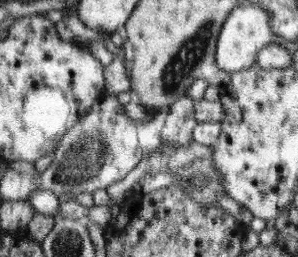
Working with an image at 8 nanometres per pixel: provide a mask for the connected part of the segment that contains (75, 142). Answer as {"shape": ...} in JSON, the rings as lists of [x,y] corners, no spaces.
{"shape":[[[112,92],[94,103],[86,117],[58,142],[51,165],[40,174],[40,189],[48,189],[57,197],[72,195],[74,199],[80,193],[93,194],[98,189],[106,189],[133,171],[143,159],[142,148],[138,145],[136,124],[124,112],[124,107]]]}

